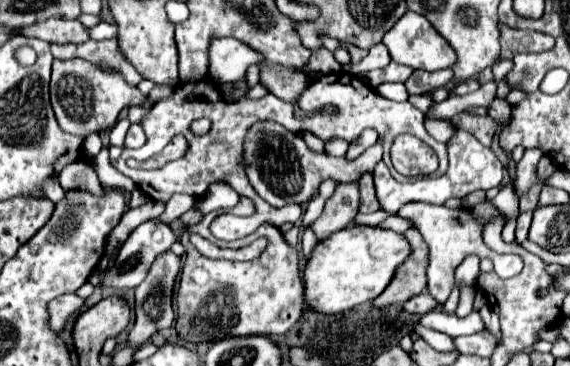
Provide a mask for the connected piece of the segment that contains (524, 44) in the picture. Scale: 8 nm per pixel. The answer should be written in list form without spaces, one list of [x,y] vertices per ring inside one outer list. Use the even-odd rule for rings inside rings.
[[[500,22],[500,58],[513,59],[520,52],[544,52],[554,46],[554,38],[532,30],[516,30]]]

